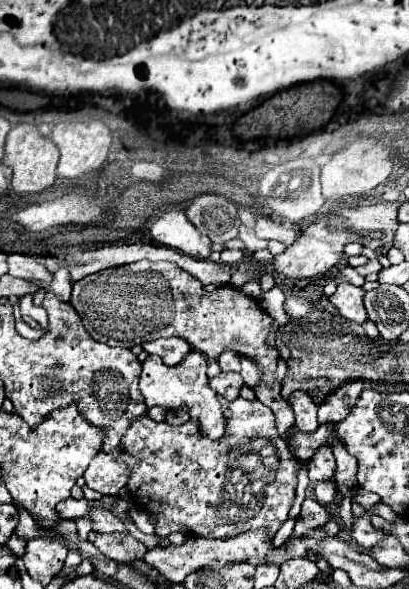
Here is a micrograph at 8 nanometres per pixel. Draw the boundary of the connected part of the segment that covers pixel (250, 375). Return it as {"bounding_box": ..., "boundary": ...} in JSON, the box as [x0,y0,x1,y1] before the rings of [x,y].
{"bounding_box":[241,357,261,387],"boundary":[[[241,357],[241,367],[243,367],[241,369],[241,377],[243,377],[245,385],[247,387],[255,387],[259,377],[261,377],[261,371],[251,363],[251,359],[245,359],[245,357]]]}

